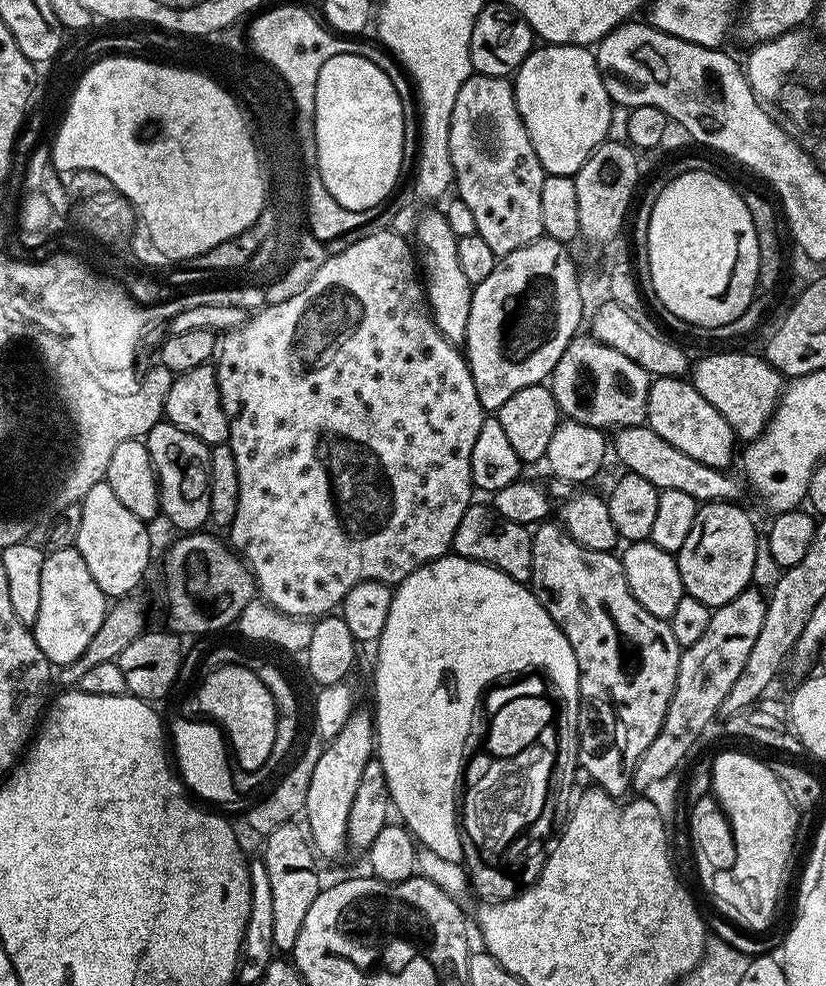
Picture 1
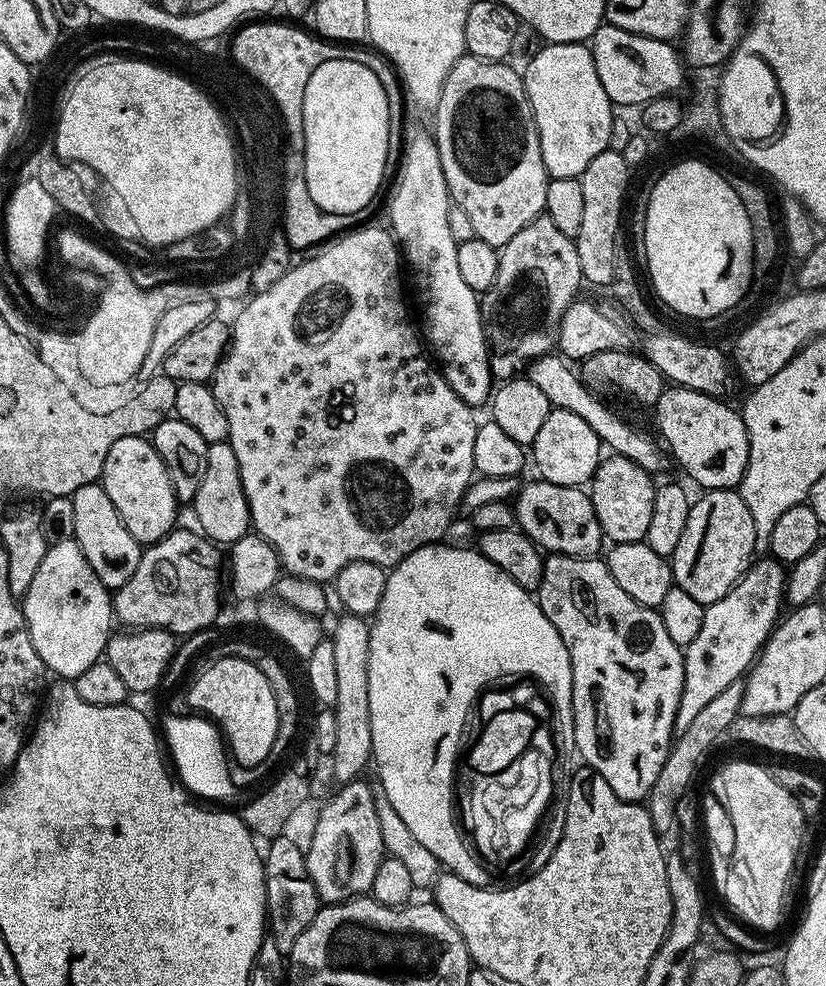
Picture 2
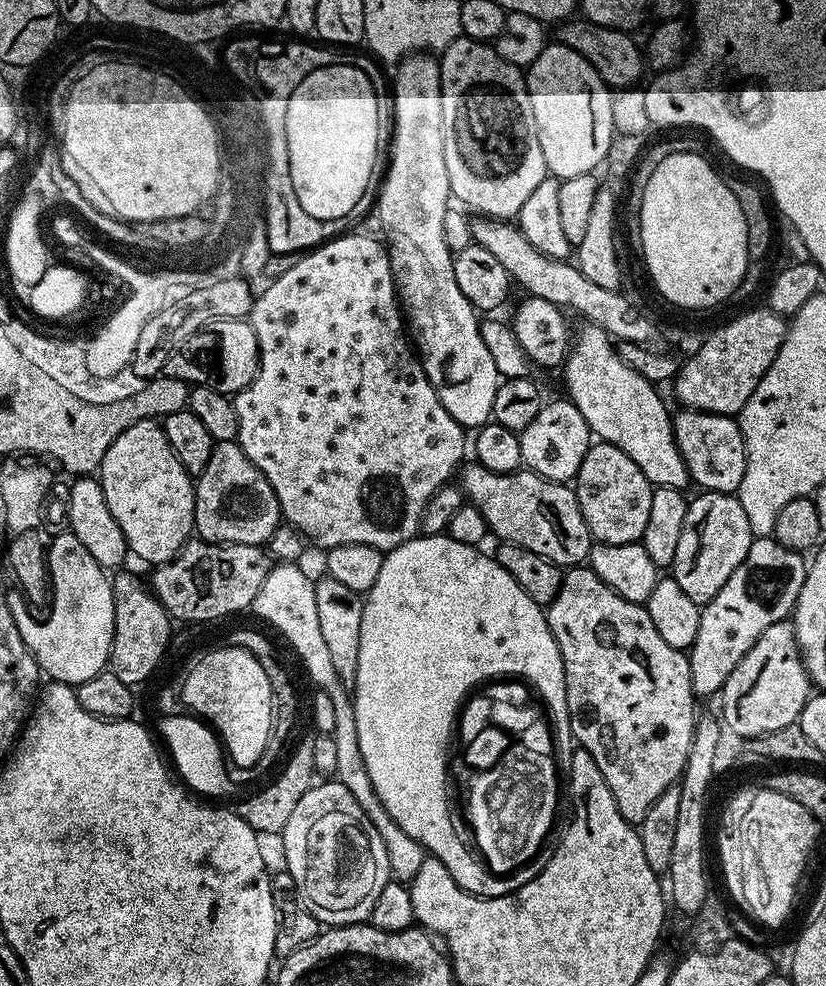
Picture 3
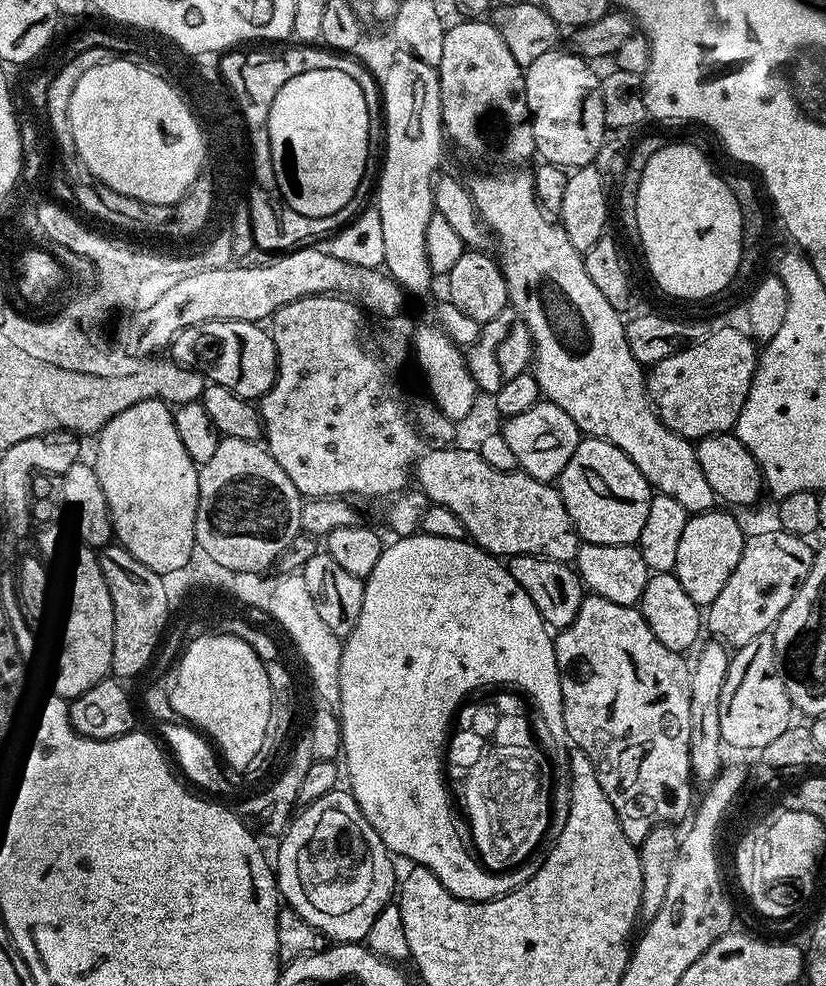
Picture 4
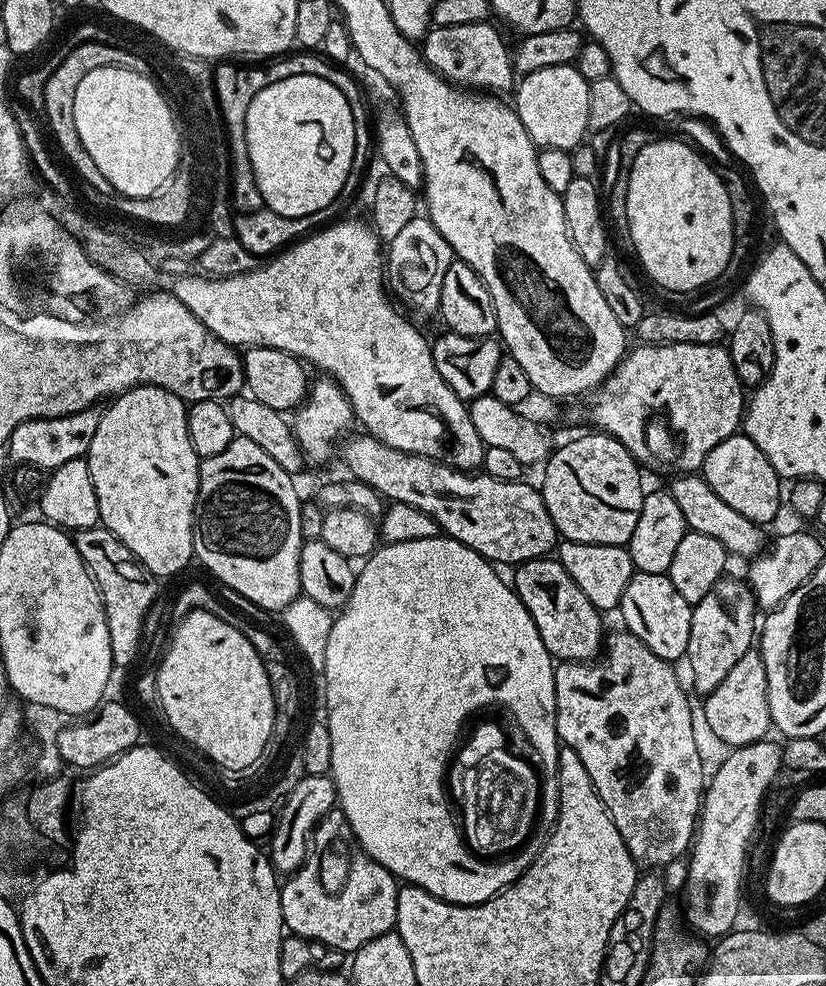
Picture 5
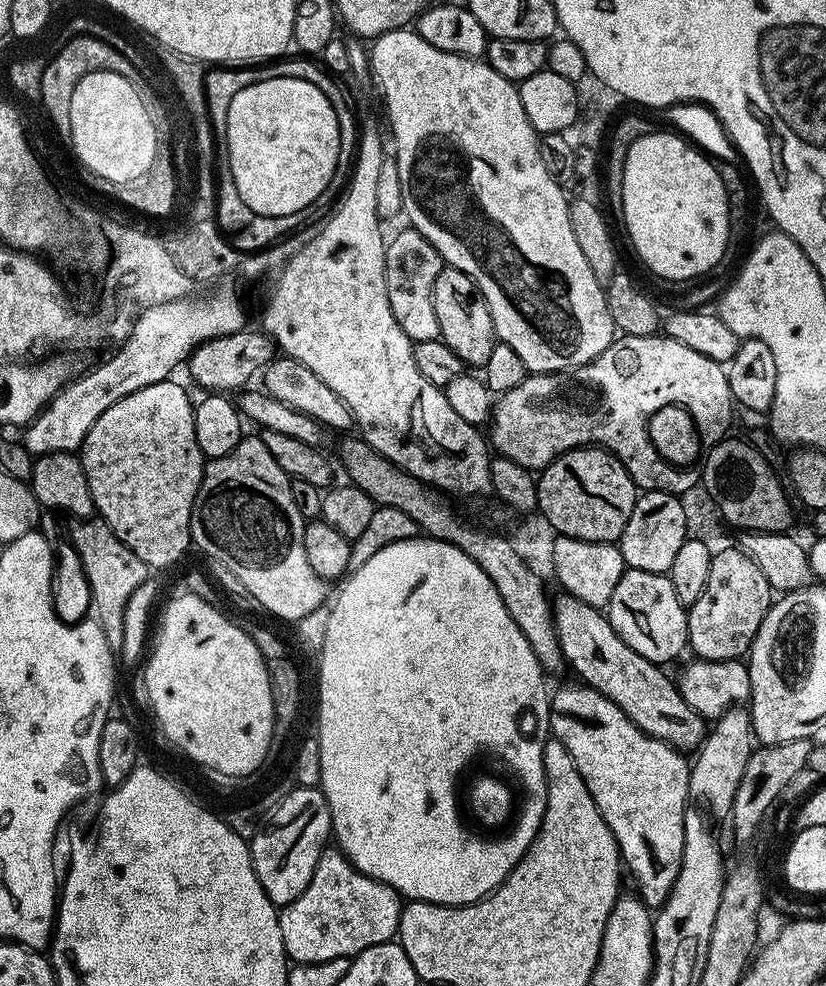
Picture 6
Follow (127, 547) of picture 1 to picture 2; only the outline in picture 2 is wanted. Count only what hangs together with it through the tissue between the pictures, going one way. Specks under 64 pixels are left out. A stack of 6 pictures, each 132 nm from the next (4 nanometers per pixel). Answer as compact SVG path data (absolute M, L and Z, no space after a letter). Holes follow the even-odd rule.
M87 484L73 492L74 502L74 539L76 545L86 554L86 562L94 566L94 574L108 589L115 590L130 582L135 568L140 561L142 546L122 526L122 518L118 518L118 510L114 510L114 502L110 502L110 494L106 494L103 484Z

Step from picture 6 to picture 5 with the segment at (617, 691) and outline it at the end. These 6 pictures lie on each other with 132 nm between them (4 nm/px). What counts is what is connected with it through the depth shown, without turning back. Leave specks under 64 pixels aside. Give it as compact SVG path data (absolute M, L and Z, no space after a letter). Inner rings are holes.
M537 558L525 560L515 569L515 572L516 593L520 595L520 601L527 606L528 613L534 618L534 626L538 626L538 634L549 654L560 662L595 661L599 657L596 655L599 652L601 655L606 644L606 631L604 632L604 624L600 621L602 613L600 609L593 606L590 598L586 598L586 594L582 594L582 590L578 590L578 582L574 582L570 574L566 574L566 566L562 566L556 558Z

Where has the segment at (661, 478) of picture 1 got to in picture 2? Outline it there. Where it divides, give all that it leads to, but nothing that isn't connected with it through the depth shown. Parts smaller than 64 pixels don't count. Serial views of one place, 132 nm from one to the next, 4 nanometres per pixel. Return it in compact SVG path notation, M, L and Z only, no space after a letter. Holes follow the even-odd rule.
M559 354L536 357L526 369L526 378L530 382L534 382L534 386L538 386L538 390L542 390L542 394L546 394L546 398L551 402L553 409L560 408L584 418L587 425L597 434L601 445L609 453L634 462L649 474L657 474L656 472L662 471L667 464L670 464L669 457L666 455L661 441L651 431L649 431L650 433L643 432L642 429L627 424L612 409L607 408L596 397L599 395L593 389L584 385L579 371L565 357Z

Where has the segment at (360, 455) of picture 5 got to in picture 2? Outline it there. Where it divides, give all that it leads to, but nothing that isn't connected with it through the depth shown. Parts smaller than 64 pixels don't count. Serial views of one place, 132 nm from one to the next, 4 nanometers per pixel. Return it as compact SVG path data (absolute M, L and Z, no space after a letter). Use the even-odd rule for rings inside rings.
M541 478L528 480L514 499L514 511L520 531L545 553L592 558L599 553L596 551L600 543L605 543L606 537L600 528L598 514L594 514L591 495L583 487L555 485Z

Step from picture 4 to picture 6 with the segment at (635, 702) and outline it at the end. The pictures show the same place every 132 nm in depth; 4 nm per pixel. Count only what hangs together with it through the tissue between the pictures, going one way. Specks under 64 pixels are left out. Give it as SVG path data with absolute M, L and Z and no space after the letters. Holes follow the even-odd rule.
M583 683L568 684L551 693L546 721L551 735L574 758L594 806L616 839L623 863L641 884L638 895L650 910L666 902L684 849L684 806L688 802L690 760L681 749L647 736L632 719L598 690Z

